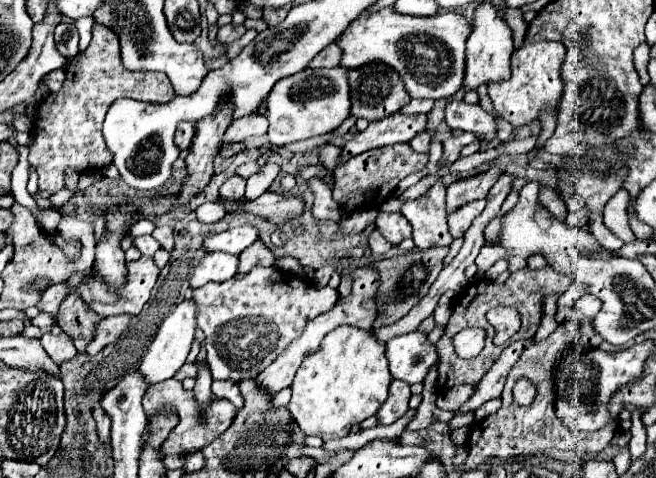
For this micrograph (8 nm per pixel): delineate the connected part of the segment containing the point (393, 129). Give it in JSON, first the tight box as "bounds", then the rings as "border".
{"bounds":[340,114,426,162],"border":[[[394,114],[388,118],[382,118],[378,122],[370,122],[364,132],[358,132],[354,138],[350,138],[342,146],[340,162],[350,160],[352,156],[358,156],[366,150],[398,144],[398,142],[410,142],[416,134],[426,130],[426,116],[406,116],[406,114]]]}

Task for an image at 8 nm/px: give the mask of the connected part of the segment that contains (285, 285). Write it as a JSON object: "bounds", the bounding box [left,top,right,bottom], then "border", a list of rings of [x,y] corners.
{"bounds":[192,268,338,380],"border":[[[256,268],[252,274],[236,274],[228,282],[198,288],[192,294],[196,304],[196,324],[204,330],[204,348],[214,380],[246,380],[264,370],[294,338],[304,332],[304,326],[328,312],[338,292],[330,286],[316,288],[302,282],[296,274],[276,268]]]}

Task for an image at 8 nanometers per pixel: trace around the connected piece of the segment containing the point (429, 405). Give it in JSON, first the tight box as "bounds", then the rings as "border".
{"bounds":[408,359,456,431],"border":[[[439,359],[430,368],[426,378],[424,379],[422,402],[416,410],[414,420],[408,424],[408,430],[417,431],[428,428],[428,426],[430,426],[432,422],[436,422],[436,420],[448,423],[452,420],[452,418],[454,418],[454,416],[456,416],[456,412],[448,412],[448,414],[443,414],[444,412],[435,405],[438,392],[435,389],[434,383],[438,377],[438,364]]]}

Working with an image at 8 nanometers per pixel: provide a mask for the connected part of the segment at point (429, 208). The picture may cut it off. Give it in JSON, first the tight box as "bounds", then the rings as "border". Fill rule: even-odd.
{"bounds":[400,182,452,250],"border":[[[438,182],[422,198],[414,202],[406,202],[402,206],[400,212],[412,226],[412,238],[418,250],[448,246],[452,242],[446,224],[444,198],[446,198],[446,188],[442,186],[442,182]]]}

